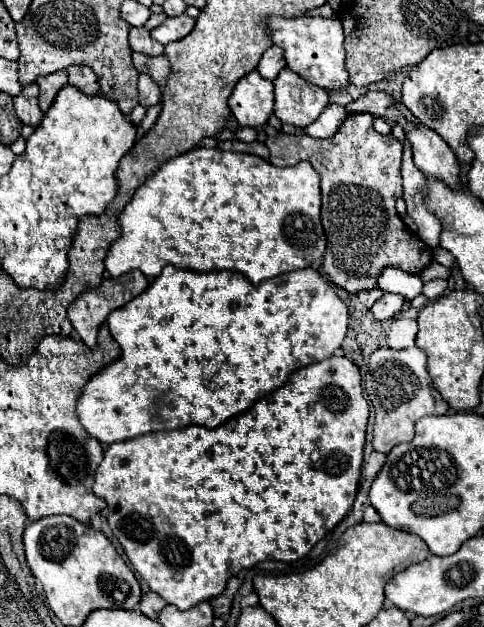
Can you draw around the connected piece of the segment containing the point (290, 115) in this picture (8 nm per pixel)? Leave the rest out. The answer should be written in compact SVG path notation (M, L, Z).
M283 68L275 78L275 116L291 126L305 128L327 108L327 90L307 84L297 72Z

